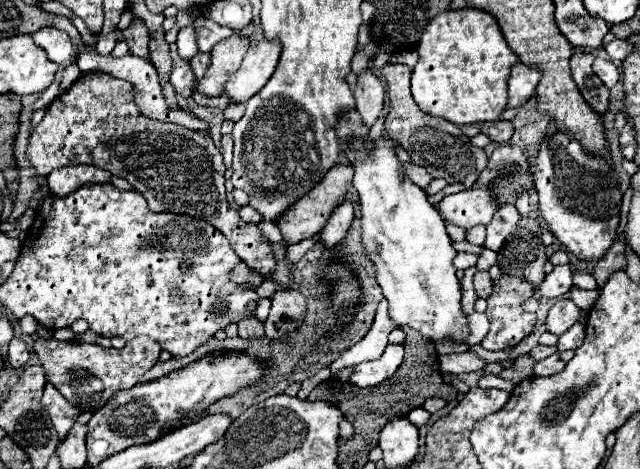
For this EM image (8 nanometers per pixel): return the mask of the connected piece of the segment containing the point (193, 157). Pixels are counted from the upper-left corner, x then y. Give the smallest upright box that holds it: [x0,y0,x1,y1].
[26,72,276,274]

